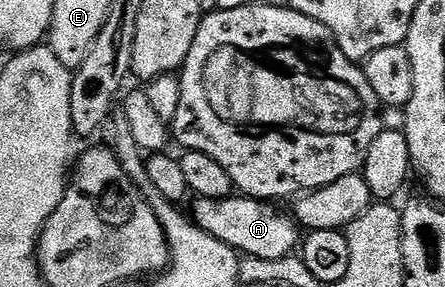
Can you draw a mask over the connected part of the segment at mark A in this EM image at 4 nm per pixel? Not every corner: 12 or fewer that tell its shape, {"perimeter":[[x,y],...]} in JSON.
{"perimeter":[[198,198],[195,225],[243,256],[276,260],[301,229],[274,203]]}

